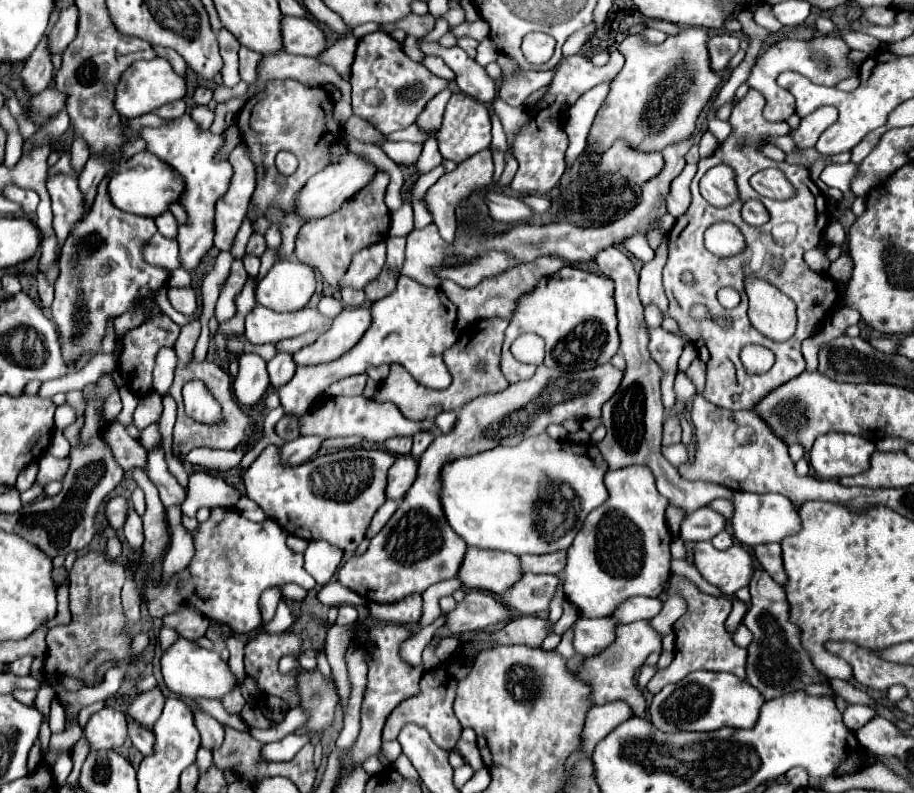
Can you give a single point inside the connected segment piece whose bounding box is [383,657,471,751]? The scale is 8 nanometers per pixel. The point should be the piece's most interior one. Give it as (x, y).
(432, 708)

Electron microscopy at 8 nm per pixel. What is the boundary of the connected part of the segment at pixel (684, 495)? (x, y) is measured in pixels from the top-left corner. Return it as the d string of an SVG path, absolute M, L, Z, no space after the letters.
M609 247L599 251L599 255L595 257L595 263L599 271L615 283L615 303L617 303L617 321L619 321L619 339L621 339L619 351L627 363L619 391L603 405L603 423L607 427L607 435L603 441L595 443L595 447L599 447L609 469L621 469L629 465L649 467L655 475L659 493L667 497L671 505L683 507L685 513L691 513L717 497L729 499L733 495L731 489L715 483L687 481L661 455L661 429L663 429L663 417L665 417L665 409L661 405L661 395L659 395L661 369L649 357L649 351L647 351L647 325L643 321L643 305L637 295L639 277L633 269L631 259L619 247Z

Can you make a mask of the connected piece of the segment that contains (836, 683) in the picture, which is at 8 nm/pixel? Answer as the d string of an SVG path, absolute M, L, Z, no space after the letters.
M831 679L831 689L833 689L833 693L835 693L837 697L843 697L847 703L861 703L861 705L869 705L869 707L873 705L873 699L871 699L867 693L855 689L849 681Z

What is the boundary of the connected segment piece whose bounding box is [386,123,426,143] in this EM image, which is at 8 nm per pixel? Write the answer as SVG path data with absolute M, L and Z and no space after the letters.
M414 123L406 129L396 131L386 136L386 139L391 142L397 142L397 136L402 136L402 140L407 140L412 143L422 143L426 139L426 135Z

